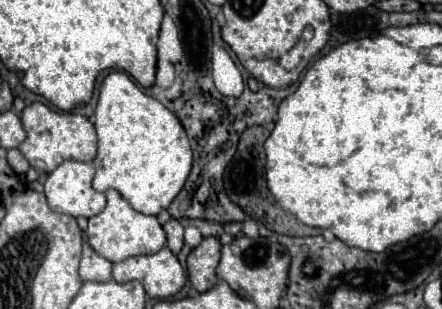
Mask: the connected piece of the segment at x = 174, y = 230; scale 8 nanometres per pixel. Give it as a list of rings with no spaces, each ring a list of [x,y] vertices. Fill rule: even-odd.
[[[171,219],[165,227],[165,233],[167,233],[167,247],[171,249],[171,251],[175,251],[175,253],[179,253],[181,251],[181,247],[183,247],[183,227],[179,225],[179,221],[175,221],[175,219]]]

